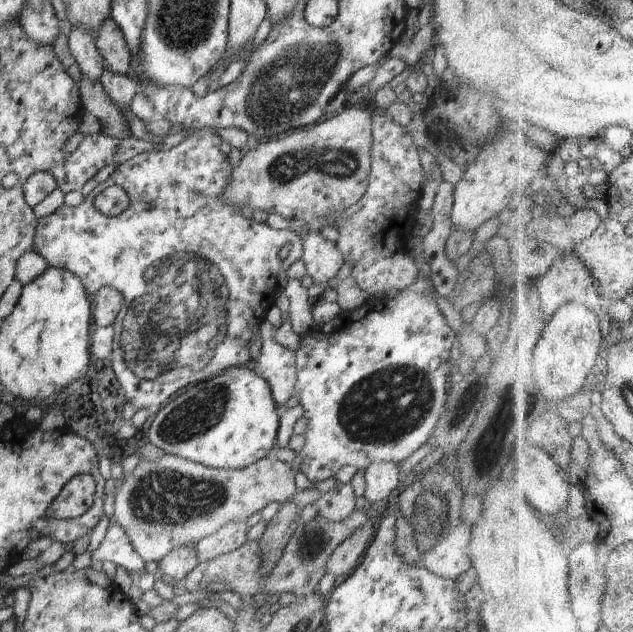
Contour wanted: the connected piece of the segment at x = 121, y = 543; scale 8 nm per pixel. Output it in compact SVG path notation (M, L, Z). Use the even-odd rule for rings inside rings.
M116 522L112 523L106 531L103 541L97 550L92 553L91 566L94 561L104 562L110 560L120 565L128 572L146 574L142 557L133 549L128 535Z

